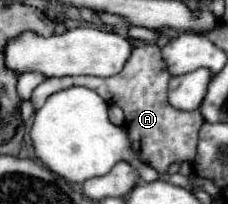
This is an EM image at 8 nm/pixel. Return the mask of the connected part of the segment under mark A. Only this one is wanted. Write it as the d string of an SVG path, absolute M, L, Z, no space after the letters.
M146 44L134 50L130 62L126 62L122 74L110 78L94 78L94 76L64 76L64 78L46 78L40 86L34 88L30 102L38 110L54 92L84 86L100 94L108 104L116 104L124 110L124 128L128 132L130 148L144 162L154 166L158 172L166 174L168 166L178 162L194 162L198 148L198 130L206 122L200 112L182 112L170 106L166 100L170 72L162 58L162 52L156 44Z

